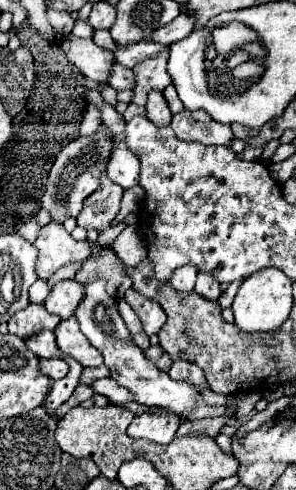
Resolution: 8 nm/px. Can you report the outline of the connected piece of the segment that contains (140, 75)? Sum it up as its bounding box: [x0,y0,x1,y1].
[132,51,170,105]

